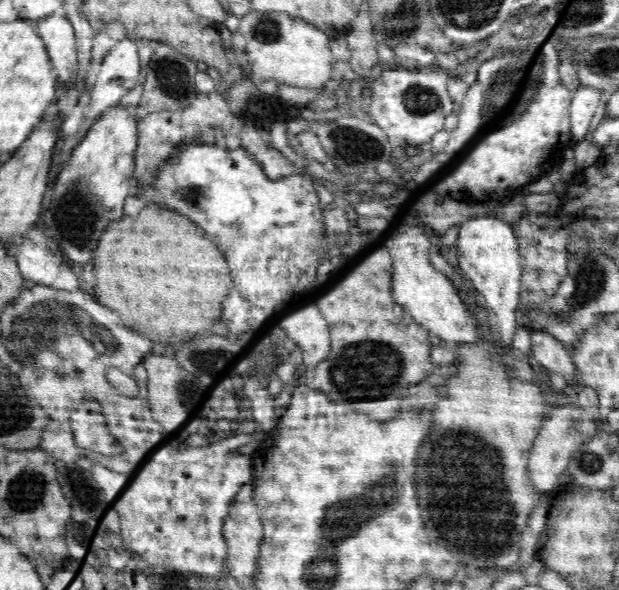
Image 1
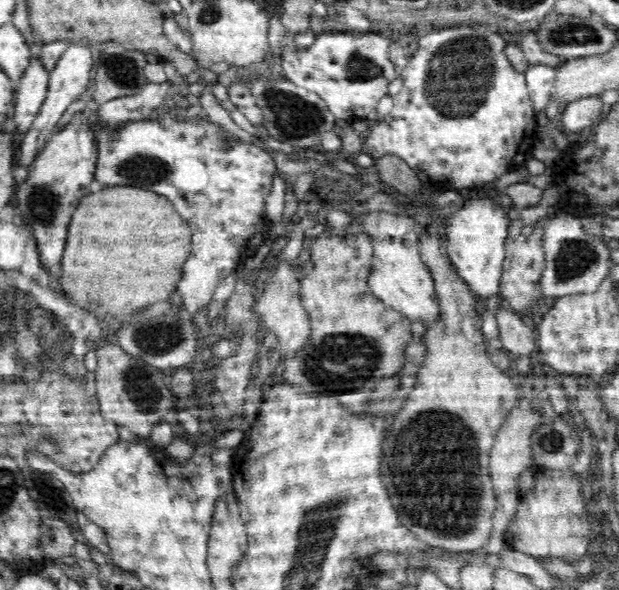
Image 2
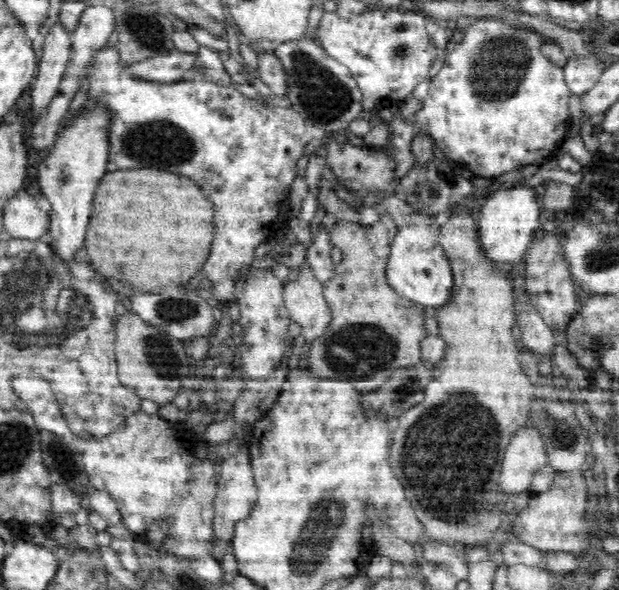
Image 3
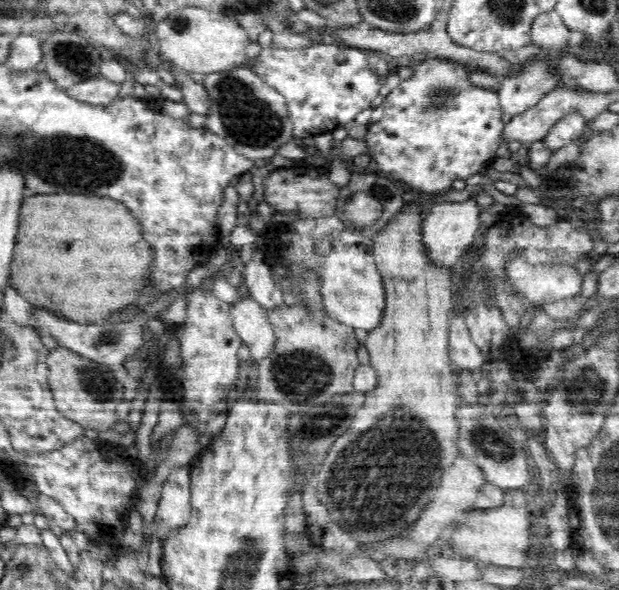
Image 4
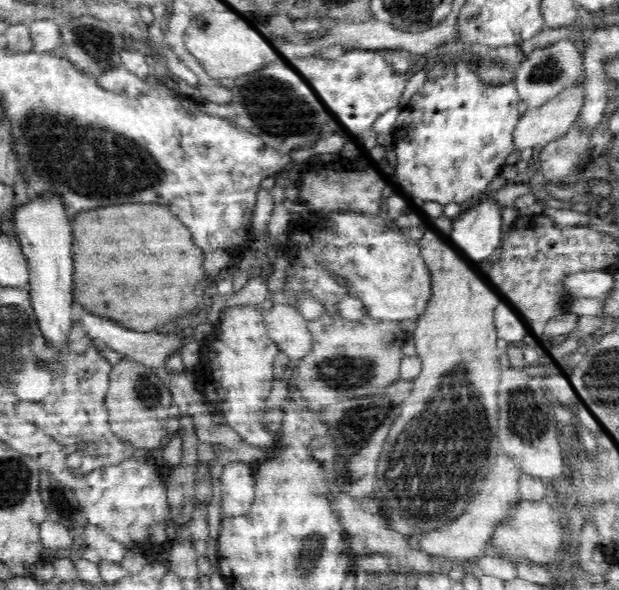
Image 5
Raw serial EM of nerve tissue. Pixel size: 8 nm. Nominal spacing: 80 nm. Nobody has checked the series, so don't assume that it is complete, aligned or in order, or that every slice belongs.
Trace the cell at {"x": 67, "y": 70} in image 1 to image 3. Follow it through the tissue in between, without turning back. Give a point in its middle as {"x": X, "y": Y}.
{"x": 28, "y": 0}

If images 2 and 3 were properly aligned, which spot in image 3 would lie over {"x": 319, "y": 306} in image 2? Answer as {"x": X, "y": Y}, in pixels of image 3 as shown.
{"x": 342, "y": 293}

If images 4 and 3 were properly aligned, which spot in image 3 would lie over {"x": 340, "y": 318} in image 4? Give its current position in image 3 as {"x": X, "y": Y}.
{"x": 400, "y": 297}

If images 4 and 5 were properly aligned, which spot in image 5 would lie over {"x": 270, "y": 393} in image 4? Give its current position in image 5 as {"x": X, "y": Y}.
{"x": 315, "y": 390}

